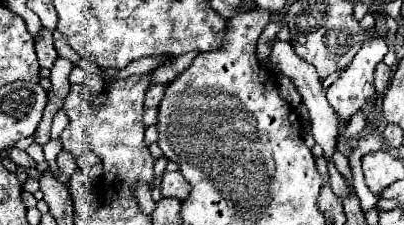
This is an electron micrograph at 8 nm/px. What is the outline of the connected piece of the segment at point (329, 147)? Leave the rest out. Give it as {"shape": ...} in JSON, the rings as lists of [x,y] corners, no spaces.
{"shape":[[[275,38],[275,40],[271,42],[269,60],[279,68],[279,72],[281,72],[283,76],[289,76],[289,78],[295,82],[295,86],[297,86],[301,98],[303,98],[303,104],[305,104],[307,110],[309,110],[313,138],[315,138],[315,142],[323,148],[325,158],[329,160],[331,154],[333,154],[333,150],[335,150],[335,144],[337,144],[337,126],[339,126],[339,124],[337,124],[337,114],[335,114],[335,110],[329,106],[329,102],[327,102],[327,98],[325,98],[325,92],[323,92],[321,80],[317,78],[317,72],[313,70],[313,66],[309,66],[309,62],[305,62],[303,58],[299,58],[299,56],[295,54],[295,50],[293,50],[293,46],[291,46],[289,42],[283,42],[283,40],[279,40],[279,38]]]}

